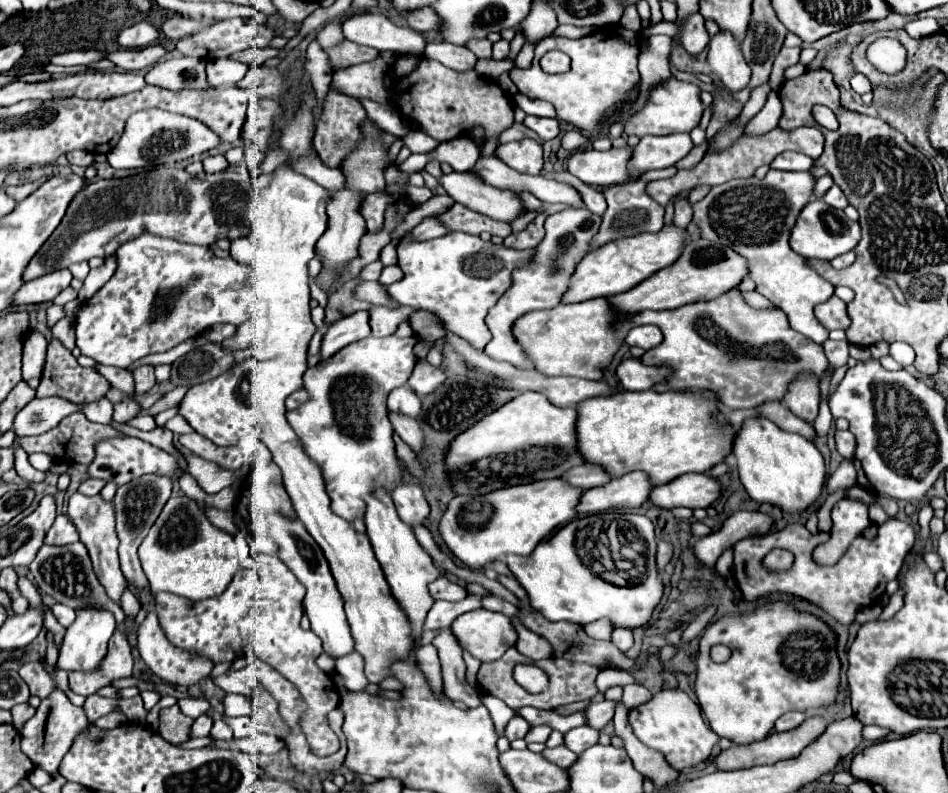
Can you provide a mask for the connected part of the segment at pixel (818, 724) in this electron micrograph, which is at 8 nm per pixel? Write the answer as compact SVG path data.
M810 716L806 718L798 728L792 728L788 732L774 732L770 734L768 738L760 740L760 742L754 742L754 744L748 744L748 746L730 746L728 750L724 750L716 760L714 764L720 768L720 770L738 770L738 768L752 768L752 766L760 766L760 764L774 764L778 760L786 760L786 758L794 758L798 756L808 744L812 744L828 726L828 720L824 720L822 716Z

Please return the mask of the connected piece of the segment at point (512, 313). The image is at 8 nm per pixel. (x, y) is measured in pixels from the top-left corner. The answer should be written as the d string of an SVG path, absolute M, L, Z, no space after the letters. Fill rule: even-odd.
M566 208L562 212L550 214L546 218L546 234L542 242L534 248L534 254L526 266L512 270L512 286L504 292L504 296L490 308L486 316L486 324L492 332L492 340L486 344L484 354L498 362L508 362L520 370L534 370L534 362L526 356L524 348L512 336L514 322L532 310L554 308L562 302L562 296L568 290L570 278L578 266L578 262L590 252L590 242L600 228L600 216L592 214L586 208Z

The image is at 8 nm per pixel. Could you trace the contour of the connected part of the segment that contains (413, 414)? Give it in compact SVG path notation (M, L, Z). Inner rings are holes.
M402 386L392 390L392 394L388 396L388 410L410 416L410 418L418 418L422 404L420 404L420 398L416 398L416 394L408 390L408 386Z

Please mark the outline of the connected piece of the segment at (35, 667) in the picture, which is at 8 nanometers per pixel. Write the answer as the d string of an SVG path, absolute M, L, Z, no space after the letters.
M26 662L22 664L20 668L20 676L22 680L28 684L30 688L30 694L32 696L38 696L38 698L44 699L48 697L53 690L60 688L68 700L76 706L82 706L84 704L84 696L78 696L70 690L68 686L68 672L66 670L56 670L53 675L46 672L44 666L40 662Z

